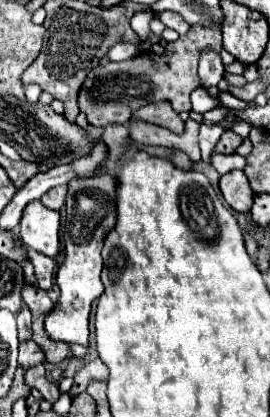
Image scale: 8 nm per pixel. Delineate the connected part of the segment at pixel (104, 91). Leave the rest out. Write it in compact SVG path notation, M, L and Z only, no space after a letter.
M191 26L187 34L179 36L179 40L169 42L165 54L161 56L155 52L143 52L123 62L97 66L87 74L81 86L79 110L87 114L87 120L93 126L125 124L137 108L161 100L169 102L175 112L189 112L189 94L201 86L197 76L197 62L201 52L207 48L221 52L221 30L217 30L217 26Z

